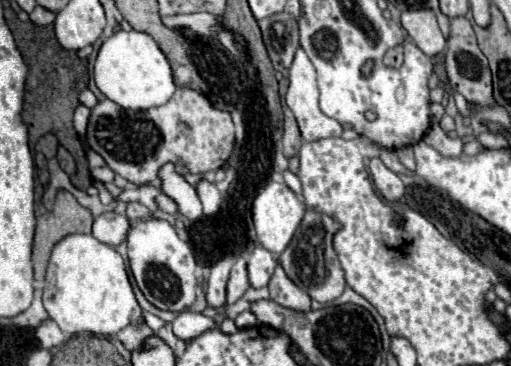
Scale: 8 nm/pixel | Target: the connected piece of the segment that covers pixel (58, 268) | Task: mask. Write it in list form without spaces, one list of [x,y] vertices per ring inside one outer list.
[[[92,234],[64,236],[54,246],[46,270],[42,302],[48,316],[66,334],[92,332],[98,336],[114,336],[122,328],[136,324],[142,314],[128,282],[122,256]]]

